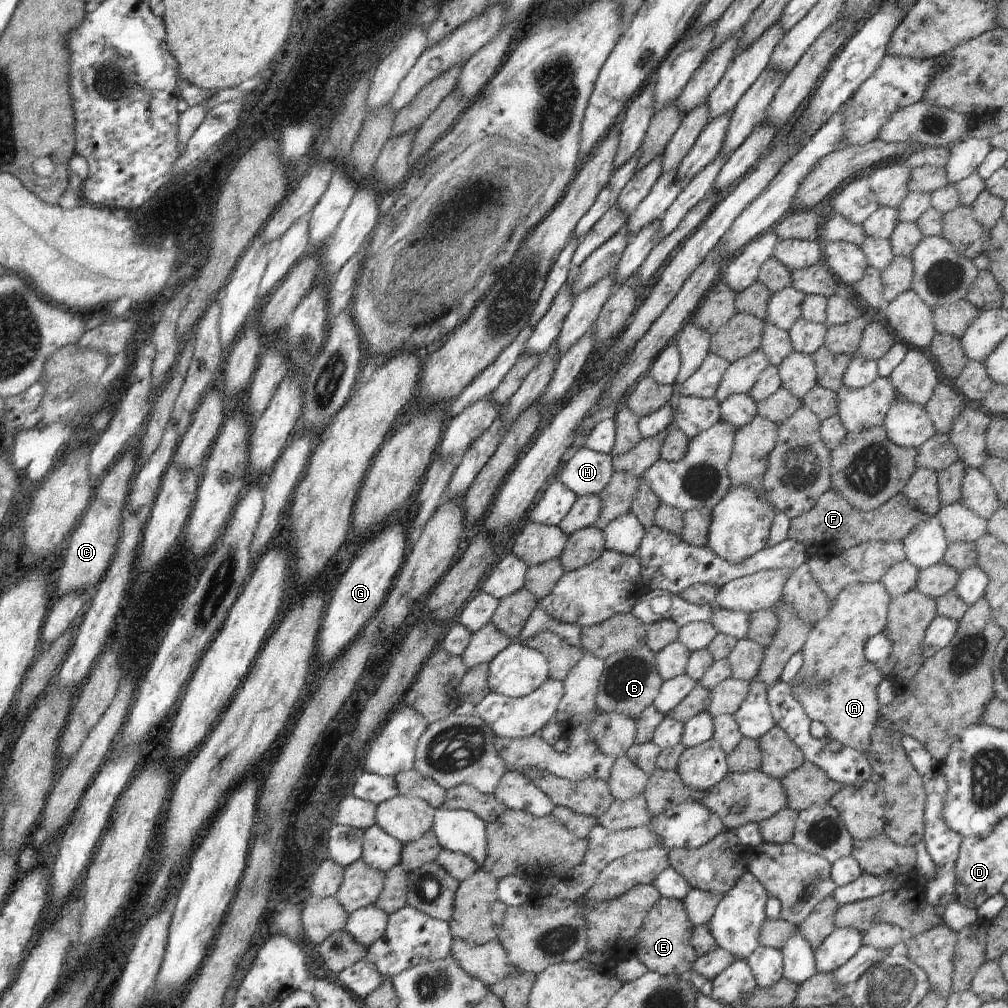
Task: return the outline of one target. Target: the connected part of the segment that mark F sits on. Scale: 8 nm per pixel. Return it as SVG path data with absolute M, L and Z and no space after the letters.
M831 488L818 497L816 506L810 512L792 519L788 539L795 540L806 547L820 546L820 544L836 540L838 546L844 549L872 541L896 542L902 541L902 538L912 532L912 528L916 528L920 522L928 518L931 516L920 512L914 506L914 502L908 502L908 498L902 496L902 493L893 496L874 510L862 512Z

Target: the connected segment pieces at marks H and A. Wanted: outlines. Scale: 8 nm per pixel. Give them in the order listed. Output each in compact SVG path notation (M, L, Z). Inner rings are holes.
M582 447L556 472L556 479L576 496L599 495L614 474L612 457Z
M882 582L851 584L843 588L836 596L836 600L832 602L830 614L813 625L801 650L804 664L791 684L792 694L802 704L806 714L812 721L822 722L826 726L826 740L836 740L842 746L854 748L862 753L868 752L870 748L872 730L876 727L876 720L881 709L876 696L876 688L884 679L878 667L865 658L864 644L872 636L884 630L890 600L891 596L882 586Z

